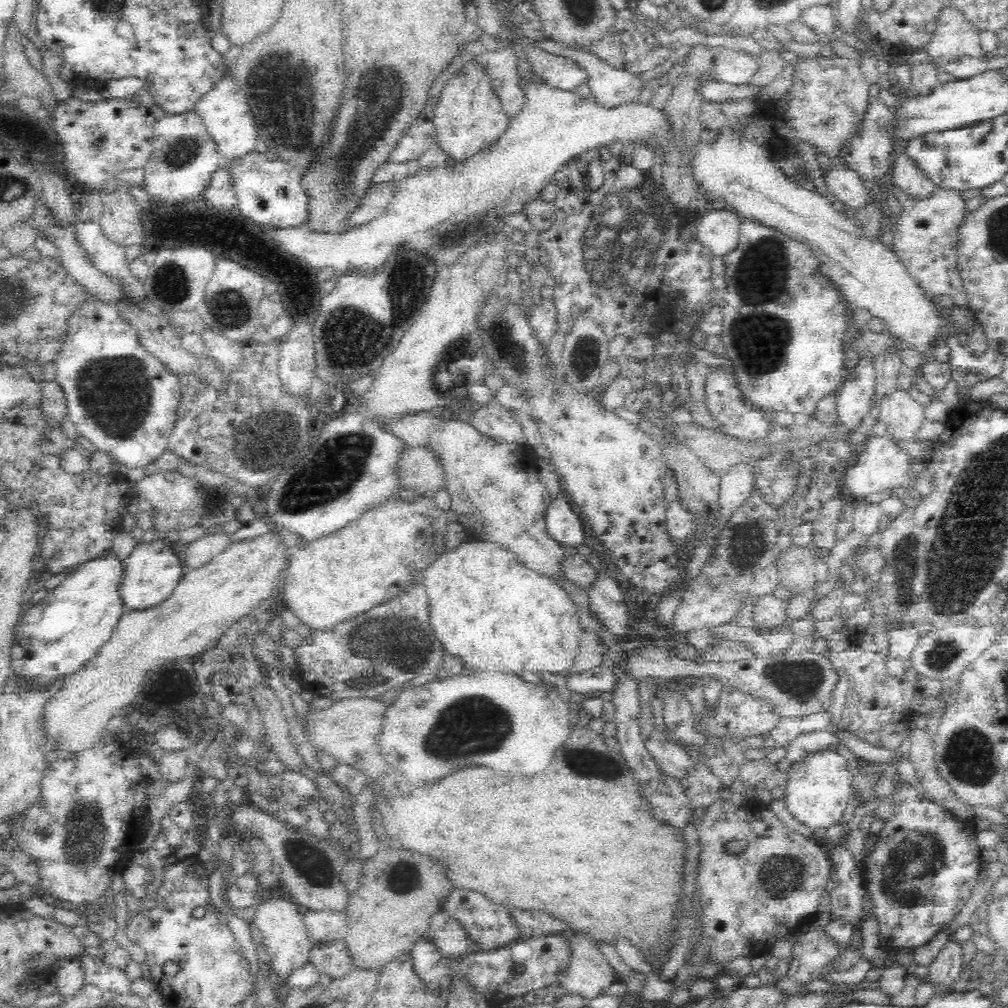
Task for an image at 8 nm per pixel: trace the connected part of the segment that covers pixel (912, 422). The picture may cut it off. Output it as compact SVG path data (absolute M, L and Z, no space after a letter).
M897 388L889 395L879 395L875 405L892 439L900 444L915 440L915 434L925 422L925 405L917 402L907 390Z

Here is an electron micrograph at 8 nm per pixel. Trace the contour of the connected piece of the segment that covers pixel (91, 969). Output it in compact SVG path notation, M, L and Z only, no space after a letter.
M93 953L80 957L78 965L85 972L85 985L98 986L103 990L120 994L129 992L130 982L126 978L125 970L119 970L102 960L100 962L96 961Z

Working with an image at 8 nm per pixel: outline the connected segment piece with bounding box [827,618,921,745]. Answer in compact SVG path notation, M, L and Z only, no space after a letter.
M876 618L870 622L870 628L855 637L854 642L847 650L841 652L831 652L827 654L828 659L837 669L842 669L848 674L848 691L846 691L846 701L841 712L842 725L844 730L856 734L862 740L873 745L879 744L878 732L888 720L903 720L912 714L910 702L917 690L916 682L921 677L909 666L906 665L904 680L898 679L886 673L885 662L888 656L888 637L886 627L880 624Z

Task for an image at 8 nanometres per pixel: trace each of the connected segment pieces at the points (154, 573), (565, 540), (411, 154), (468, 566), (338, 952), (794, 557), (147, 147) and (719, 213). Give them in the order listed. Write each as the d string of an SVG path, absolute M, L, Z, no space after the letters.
M163 536L147 543L141 542L122 561L122 576L118 582L117 595L124 612L146 610L162 602L178 584L184 572L175 542Z
M561 492L550 504L545 514L546 528L548 534L556 539L560 545L564 545L565 547L578 547L580 544L584 544L584 526L582 526L582 522L578 515L576 515L576 510L573 509L572 504L566 502L566 498L568 497L565 493Z
M430 97L418 118L402 131L402 136L395 142L387 160L390 162L406 162L418 160L421 154L432 144L436 143L436 127L433 123L434 110L437 100Z
M490 540L465 541L453 549L448 549L445 553L442 553L435 562L432 562L432 565L426 568L425 572L430 605L430 624L434 629L434 634L438 637L438 640L442 641L445 651L462 657L465 668L468 668L466 672L495 671L498 670L498 668L500 668L500 670L502 670L502 668L512 668L512 671L519 672L522 671L520 666L526 664L526 666L534 666L534 668L530 668L530 670L536 670L538 666L542 666L540 675L553 677L558 680L569 673L575 658L578 656L578 648L580 648L581 643L582 630L578 627L580 622L578 622L578 614L576 613L577 607L570 599L570 595L568 595L560 585L542 575L527 571L525 566L519 562L517 555L513 552L508 551L506 548Z
M326 940L326 942L314 942L310 948L309 960L319 975L327 975L332 979L340 978L347 970L352 970L344 942L338 940Z
M791 545L782 549L773 560L774 569L776 569L779 578L779 586L790 591L792 596L804 594L812 582L813 560L812 548Z
M67 96L58 104L54 116L54 129L64 155L65 170L70 170L82 184L110 184L109 179L123 171L142 168L150 158L153 141L153 124L156 119L149 109L138 104L134 98L79 100Z
M716 207L699 218L695 238L708 247L713 256L724 254L736 244L738 223L734 212Z

